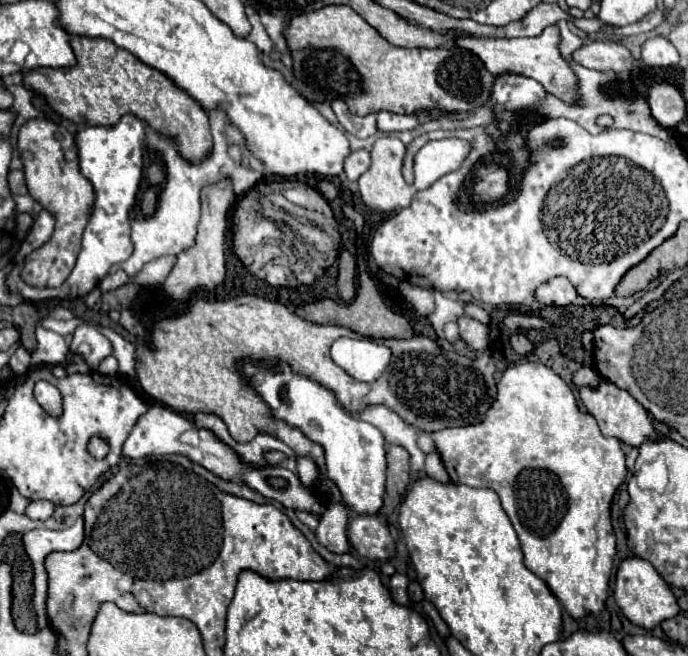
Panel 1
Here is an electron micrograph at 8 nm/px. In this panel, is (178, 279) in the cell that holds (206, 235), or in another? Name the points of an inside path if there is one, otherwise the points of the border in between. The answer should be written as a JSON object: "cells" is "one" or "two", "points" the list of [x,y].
{"cells":"one","points":[[190,265]]}

